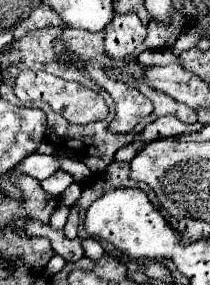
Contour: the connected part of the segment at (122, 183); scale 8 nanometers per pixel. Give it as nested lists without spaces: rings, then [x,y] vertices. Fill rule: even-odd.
[[[111,162],[109,168],[103,174],[99,174],[97,178],[89,180],[87,186],[83,186],[81,198],[75,202],[75,206],[79,208],[79,216],[83,218],[87,206],[93,200],[97,200],[99,196],[103,196],[105,192],[115,190],[115,188],[139,188],[139,190],[149,194],[147,184],[135,182],[135,180],[129,178],[129,162]]]

